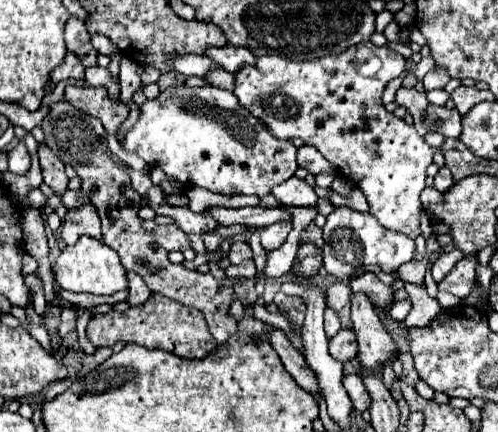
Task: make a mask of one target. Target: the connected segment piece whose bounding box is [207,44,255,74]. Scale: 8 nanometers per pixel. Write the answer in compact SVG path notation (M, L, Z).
M225 46L225 48L211 48L207 50L207 56L213 58L215 62L219 62L227 72L237 74L237 70L241 70L241 66L247 66L255 62L255 56L245 50L245 48L237 48L237 46Z

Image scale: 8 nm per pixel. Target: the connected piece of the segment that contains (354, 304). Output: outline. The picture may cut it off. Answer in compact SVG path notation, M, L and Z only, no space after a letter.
M351 294L351 320L359 342L361 366L365 370L383 370L387 358L395 350L395 342L383 328L379 312L369 302L367 294Z

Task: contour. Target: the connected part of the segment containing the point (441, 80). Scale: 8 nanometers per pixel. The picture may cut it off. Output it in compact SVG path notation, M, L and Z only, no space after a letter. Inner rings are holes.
M437 66L437 68L433 68L431 72L425 74L423 86L425 86L425 90L435 90L435 88L443 88L449 80L451 80L451 78L449 78L447 70L441 68L441 66Z

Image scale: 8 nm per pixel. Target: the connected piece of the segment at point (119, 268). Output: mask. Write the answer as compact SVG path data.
M83 236L75 246L63 250L63 254L53 264L55 282L59 288L69 292L89 292L89 294L115 294L119 290L127 290L127 270L119 262L117 252L113 252L103 242Z

